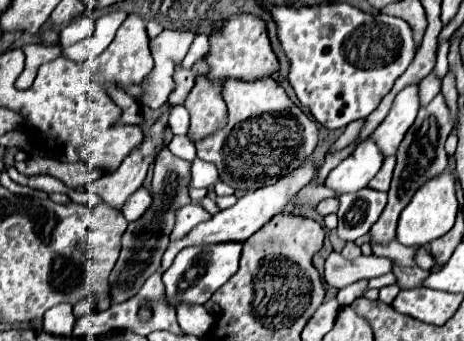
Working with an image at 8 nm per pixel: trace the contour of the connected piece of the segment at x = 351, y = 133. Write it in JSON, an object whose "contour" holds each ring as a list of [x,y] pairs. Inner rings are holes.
{"contour":[[[355,121],[355,123],[351,123],[351,125],[345,129],[345,133],[337,139],[337,143],[335,143],[331,149],[343,149],[345,145],[349,145],[349,143],[357,137],[357,133],[359,133],[361,127],[363,127],[363,121]]]}

